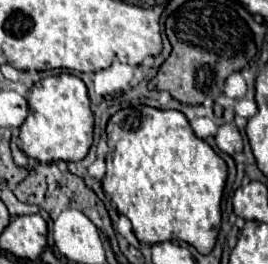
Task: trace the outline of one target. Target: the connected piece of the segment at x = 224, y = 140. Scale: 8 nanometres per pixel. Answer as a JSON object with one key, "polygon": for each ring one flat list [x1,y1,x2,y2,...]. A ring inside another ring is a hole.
{"polygon":[[235,123,221,125,215,135,215,143,227,155,235,155,235,153,243,151,243,139,241,139,241,133]]}

